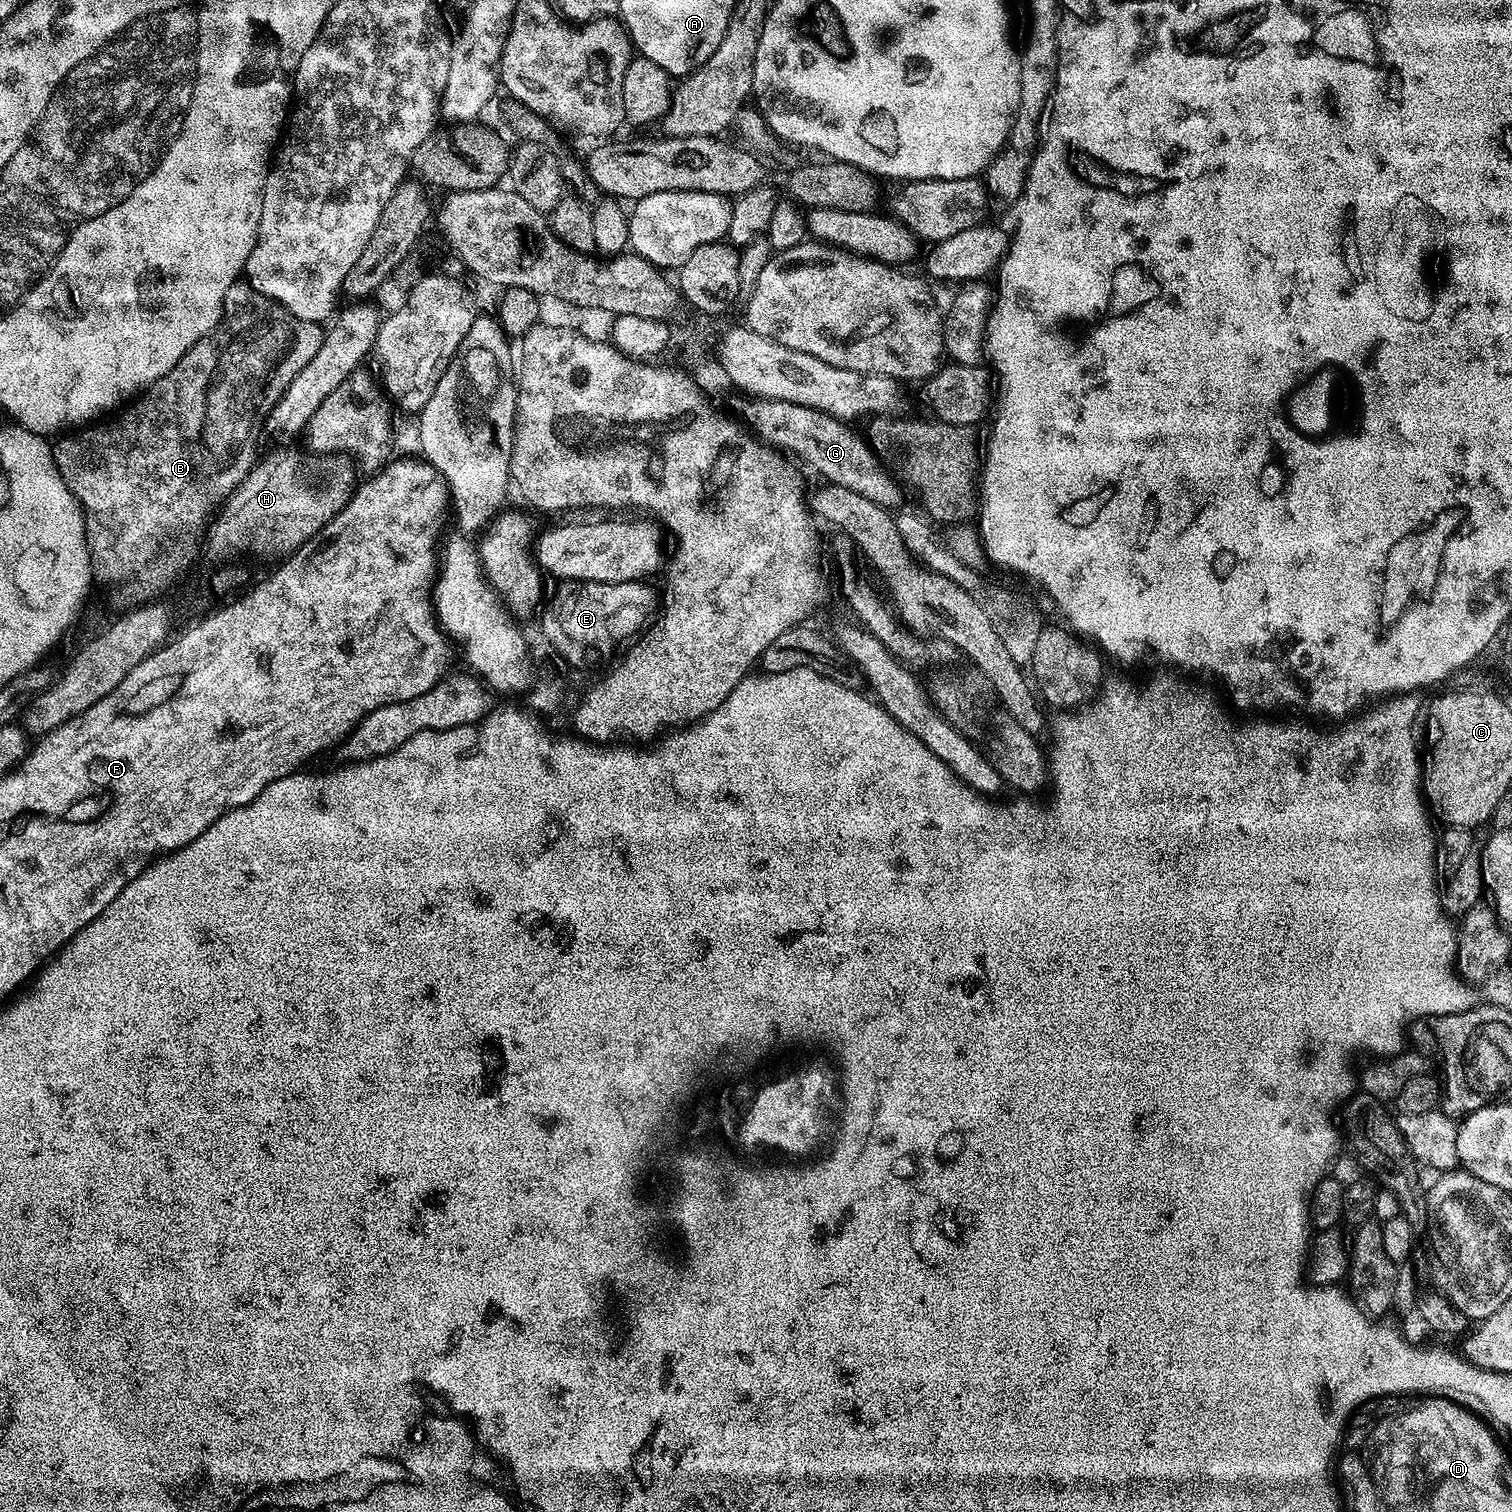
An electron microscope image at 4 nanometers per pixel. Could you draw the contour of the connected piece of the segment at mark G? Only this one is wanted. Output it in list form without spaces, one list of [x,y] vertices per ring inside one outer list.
[[[761,396],[744,398],[740,404],[740,416],[739,419],[747,425],[750,432],[752,427],[751,435],[755,439],[781,453],[793,452],[821,476],[821,481],[854,490],[887,510],[895,509],[893,507],[899,502],[901,485],[878,463],[867,439],[861,433],[859,436],[840,417],[810,406]]]

